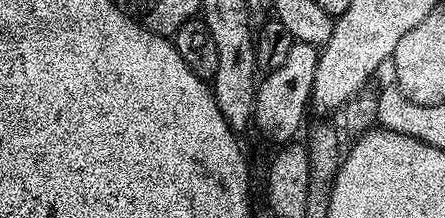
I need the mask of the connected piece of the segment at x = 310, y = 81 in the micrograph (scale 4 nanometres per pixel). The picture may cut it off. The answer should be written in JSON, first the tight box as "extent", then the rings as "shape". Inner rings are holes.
{"extent":[252,41,319,143],"shape":[[[294,41],[287,60],[280,67],[268,70],[256,86],[256,97],[253,103],[252,124],[269,141],[289,143],[301,129],[305,121],[305,108],[308,110],[315,83],[315,67],[319,49],[302,41]]]}

